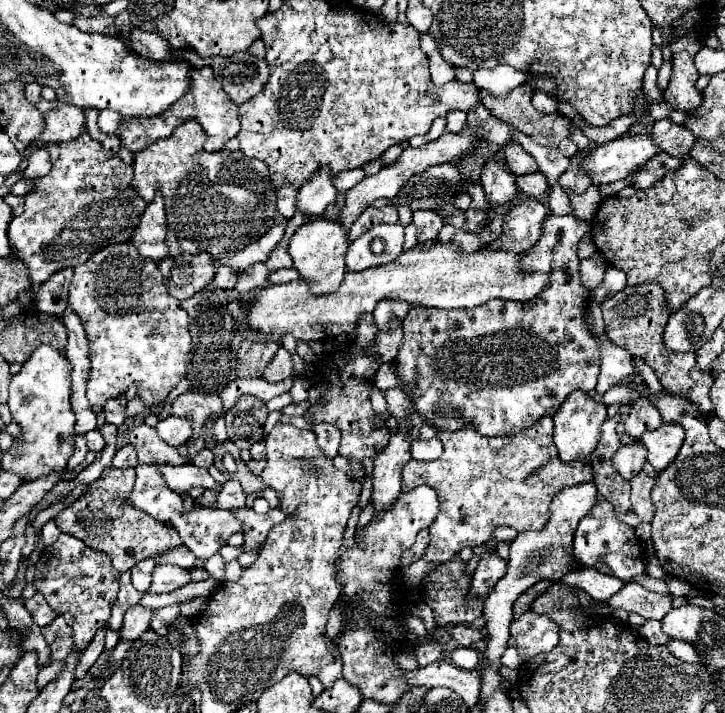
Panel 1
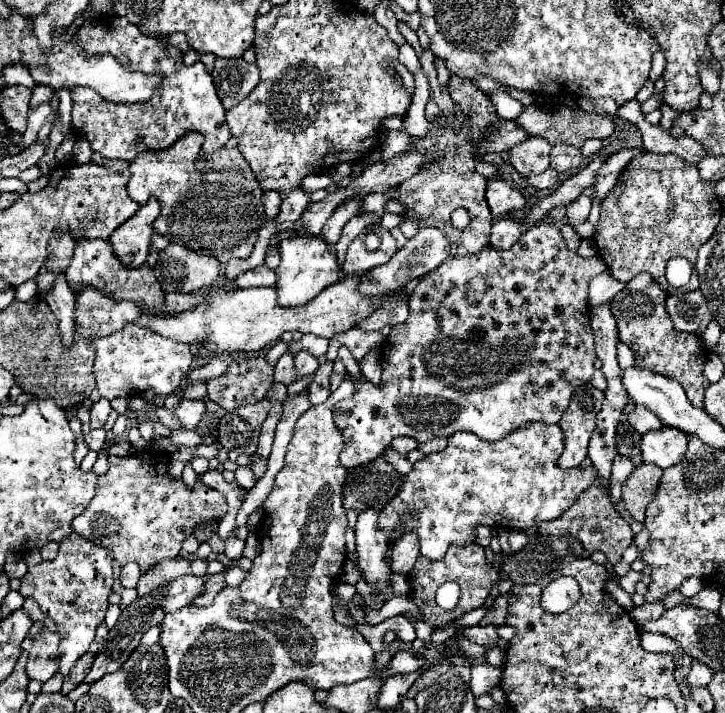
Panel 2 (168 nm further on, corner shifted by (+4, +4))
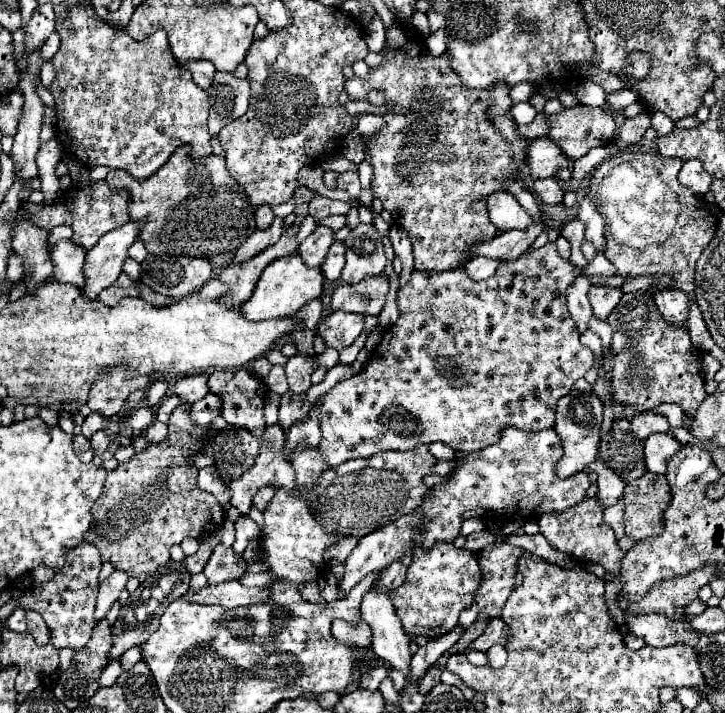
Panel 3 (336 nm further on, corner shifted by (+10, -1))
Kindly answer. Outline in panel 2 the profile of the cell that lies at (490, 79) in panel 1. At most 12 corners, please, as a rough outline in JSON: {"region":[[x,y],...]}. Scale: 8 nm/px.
{"region":[[505,90],[489,92],[497,114],[513,120],[523,104],[513,100]]}

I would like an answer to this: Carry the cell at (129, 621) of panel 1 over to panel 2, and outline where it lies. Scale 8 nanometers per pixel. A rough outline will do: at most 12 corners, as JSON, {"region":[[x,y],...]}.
{"region":[[183,576],[159,598],[165,614],[203,592],[203,578]]}

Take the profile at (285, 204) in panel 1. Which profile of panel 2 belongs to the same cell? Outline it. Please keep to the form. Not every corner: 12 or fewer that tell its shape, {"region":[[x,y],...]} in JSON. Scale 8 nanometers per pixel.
{"region":[[275,190],[263,192],[265,214],[277,218],[281,208],[281,194]]}

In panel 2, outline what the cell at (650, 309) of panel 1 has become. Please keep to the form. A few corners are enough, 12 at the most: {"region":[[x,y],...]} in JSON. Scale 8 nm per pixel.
{"region":[[651,274],[611,300],[637,364],[679,380],[703,406],[707,354],[675,332]]}

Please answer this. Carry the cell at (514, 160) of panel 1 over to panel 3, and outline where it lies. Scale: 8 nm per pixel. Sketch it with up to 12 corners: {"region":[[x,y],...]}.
{"region":[[549,137],[529,141],[527,171],[533,179],[557,177],[571,167]]}

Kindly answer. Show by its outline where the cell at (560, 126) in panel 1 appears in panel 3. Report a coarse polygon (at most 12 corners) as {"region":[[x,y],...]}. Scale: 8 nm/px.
{"region":[[575,105],[549,115],[549,137],[575,161],[613,143],[605,109]]}

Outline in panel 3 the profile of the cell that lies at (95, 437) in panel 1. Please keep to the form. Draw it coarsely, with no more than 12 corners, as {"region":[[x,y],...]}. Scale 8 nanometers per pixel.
{"region":[[97,431],[91,437],[95,455],[103,455],[111,443],[105,431]]}

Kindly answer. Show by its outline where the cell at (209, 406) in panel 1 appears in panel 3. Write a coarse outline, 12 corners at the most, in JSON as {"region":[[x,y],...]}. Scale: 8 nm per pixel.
{"region":[[207,373],[183,377],[173,395],[195,403],[209,393]]}

